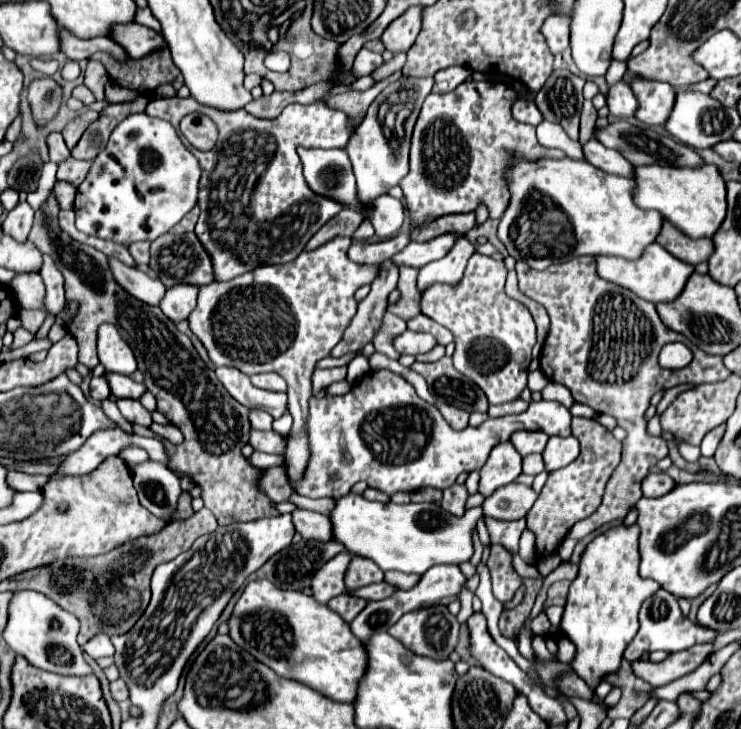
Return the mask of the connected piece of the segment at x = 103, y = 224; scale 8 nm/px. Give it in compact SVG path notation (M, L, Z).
M132 114L124 118L110 134L106 148L96 156L88 176L78 186L74 212L76 228L84 234L114 240L128 246L138 240L154 240L178 224L198 200L200 164L196 156L182 144L170 122L152 118L148 114Z

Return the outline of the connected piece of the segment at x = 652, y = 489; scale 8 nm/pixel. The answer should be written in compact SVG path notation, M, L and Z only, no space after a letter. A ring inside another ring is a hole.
M650 472L642 482L642 494L646 498L658 498L674 490L676 482L666 472Z

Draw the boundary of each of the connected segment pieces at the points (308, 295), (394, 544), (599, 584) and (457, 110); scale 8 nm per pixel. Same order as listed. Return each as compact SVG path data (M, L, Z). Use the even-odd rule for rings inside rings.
M348 238L330 240L312 252L302 252L296 260L278 266L260 266L228 282L200 286L198 306L188 322L192 332L206 346L216 366L234 366L244 374L278 372L288 384L288 410L294 418L286 462L294 482L308 466L308 400L310 376L320 358L340 342L352 316L356 314L354 292L370 284L380 266L358 266L348 260Z
M346 494L336 500L336 508L330 514L332 526L334 526L334 540L342 542L350 554L364 556L374 560L384 572L386 570L398 570L406 574L418 574L422 576L428 568L436 564L462 564L468 562L474 554L474 530L476 522L482 518L482 508L468 508L464 516L454 516L444 512L438 504L424 502L424 504L382 504L382 502L370 502L364 496L358 494Z
M620 524L598 534L584 548L578 576L570 584L560 628L576 644L578 652L572 668L590 688L596 688L604 674L618 670L624 648L638 632L638 610L642 602L662 588L652 580L640 578L638 574L638 536L640 528L636 524Z
M462 82L456 90L446 94L430 94L424 100L418 122L414 126L412 148L410 148L410 172L408 178L400 182L404 190L406 206L412 212L412 228L424 224L430 218L470 212L484 202L490 210L490 218L500 218L504 206L508 206L508 182L504 182L504 166L512 166L512 158L564 158L562 150L550 150L538 144L536 128L530 124L516 122L512 118L512 102L518 94L502 82Z

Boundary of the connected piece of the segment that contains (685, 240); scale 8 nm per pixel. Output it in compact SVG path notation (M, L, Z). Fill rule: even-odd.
M664 222L662 232L656 238L656 242L662 244L678 260L692 264L692 266L706 262L712 256L712 250L714 250L712 240L708 240L708 238L700 238L700 240L688 238L684 232L676 230L670 222Z

